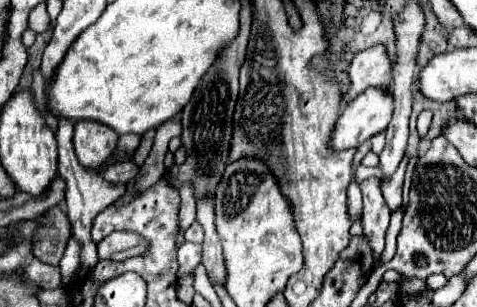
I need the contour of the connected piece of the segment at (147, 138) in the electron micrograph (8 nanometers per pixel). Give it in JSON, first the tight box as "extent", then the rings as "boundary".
{"extent":[133,129,156,167],"boundary":[[[152,129],[143,135],[140,146],[138,147],[133,157],[133,162],[137,166],[139,167],[142,166],[142,164],[144,164],[146,158],[148,157],[148,154],[153,145],[155,134],[156,134],[156,129]]]}

